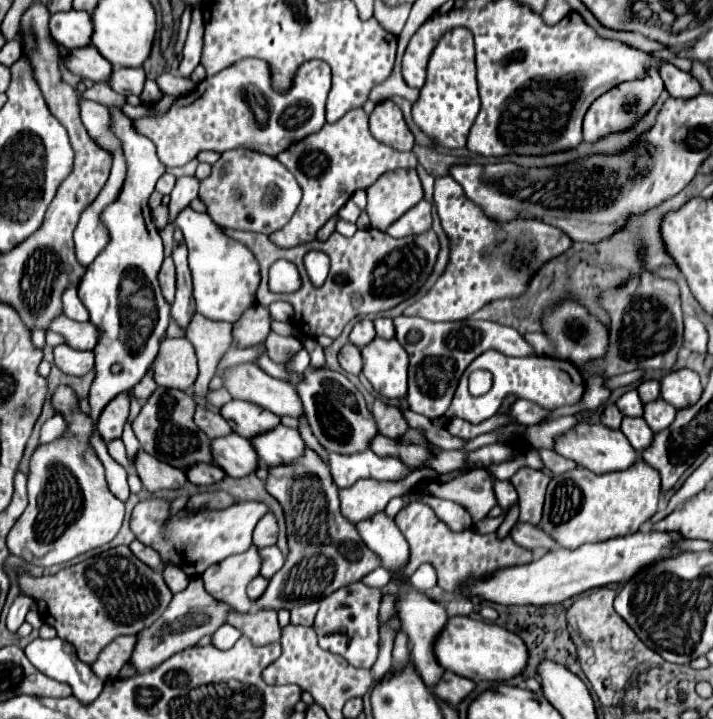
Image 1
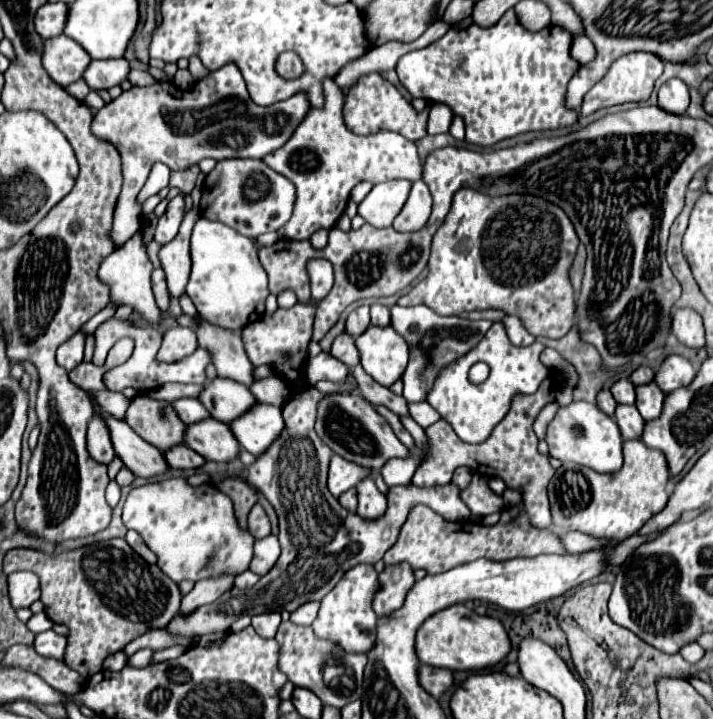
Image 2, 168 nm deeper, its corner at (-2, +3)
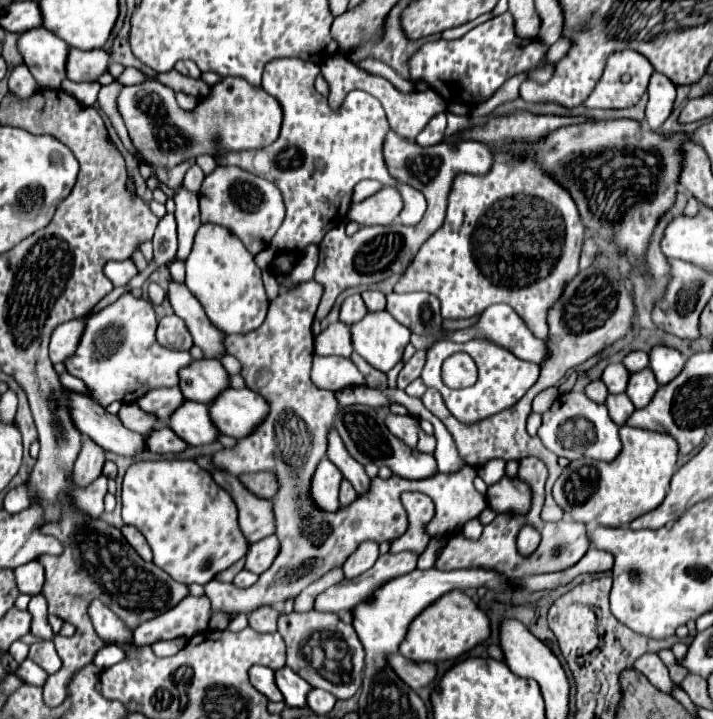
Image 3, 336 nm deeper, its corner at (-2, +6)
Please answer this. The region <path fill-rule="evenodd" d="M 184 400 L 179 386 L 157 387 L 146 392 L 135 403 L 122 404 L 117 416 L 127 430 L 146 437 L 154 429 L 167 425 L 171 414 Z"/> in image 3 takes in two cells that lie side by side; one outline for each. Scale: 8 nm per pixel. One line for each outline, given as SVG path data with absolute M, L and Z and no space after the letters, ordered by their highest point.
M179 386L157 387L138 398L135 405L147 414L154 415L163 426L169 423L171 414L174 413L174 410L177 410L184 400Z
M135 403L122 404L122 408L119 411L117 416L120 418L122 425L127 430L142 434L144 437L150 435L150 432L154 429L162 426L161 422L154 415L140 410L140 407L135 405Z

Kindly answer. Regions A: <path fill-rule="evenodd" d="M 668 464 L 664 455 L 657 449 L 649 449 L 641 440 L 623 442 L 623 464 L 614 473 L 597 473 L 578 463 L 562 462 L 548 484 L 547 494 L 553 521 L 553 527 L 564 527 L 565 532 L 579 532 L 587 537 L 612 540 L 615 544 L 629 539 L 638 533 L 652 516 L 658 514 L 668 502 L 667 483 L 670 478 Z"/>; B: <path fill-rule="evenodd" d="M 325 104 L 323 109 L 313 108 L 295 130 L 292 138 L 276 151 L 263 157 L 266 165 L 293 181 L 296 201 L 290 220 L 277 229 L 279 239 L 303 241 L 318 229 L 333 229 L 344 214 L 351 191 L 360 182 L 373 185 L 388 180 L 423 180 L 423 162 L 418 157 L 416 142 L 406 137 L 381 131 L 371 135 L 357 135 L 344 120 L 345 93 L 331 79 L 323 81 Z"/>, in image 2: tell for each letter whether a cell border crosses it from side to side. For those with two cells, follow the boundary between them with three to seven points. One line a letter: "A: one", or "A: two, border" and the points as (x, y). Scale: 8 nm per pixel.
A: one
B: one

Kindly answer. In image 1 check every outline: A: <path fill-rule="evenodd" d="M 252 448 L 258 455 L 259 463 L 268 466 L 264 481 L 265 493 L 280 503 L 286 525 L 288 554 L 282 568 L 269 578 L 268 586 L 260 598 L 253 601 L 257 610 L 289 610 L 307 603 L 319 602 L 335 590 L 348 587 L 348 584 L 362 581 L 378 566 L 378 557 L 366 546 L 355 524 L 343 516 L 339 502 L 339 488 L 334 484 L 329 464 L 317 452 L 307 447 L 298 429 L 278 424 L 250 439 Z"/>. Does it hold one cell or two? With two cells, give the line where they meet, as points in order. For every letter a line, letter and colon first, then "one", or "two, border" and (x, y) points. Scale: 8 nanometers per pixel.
A: two, border (306, 446), (299, 456), (268, 467)

